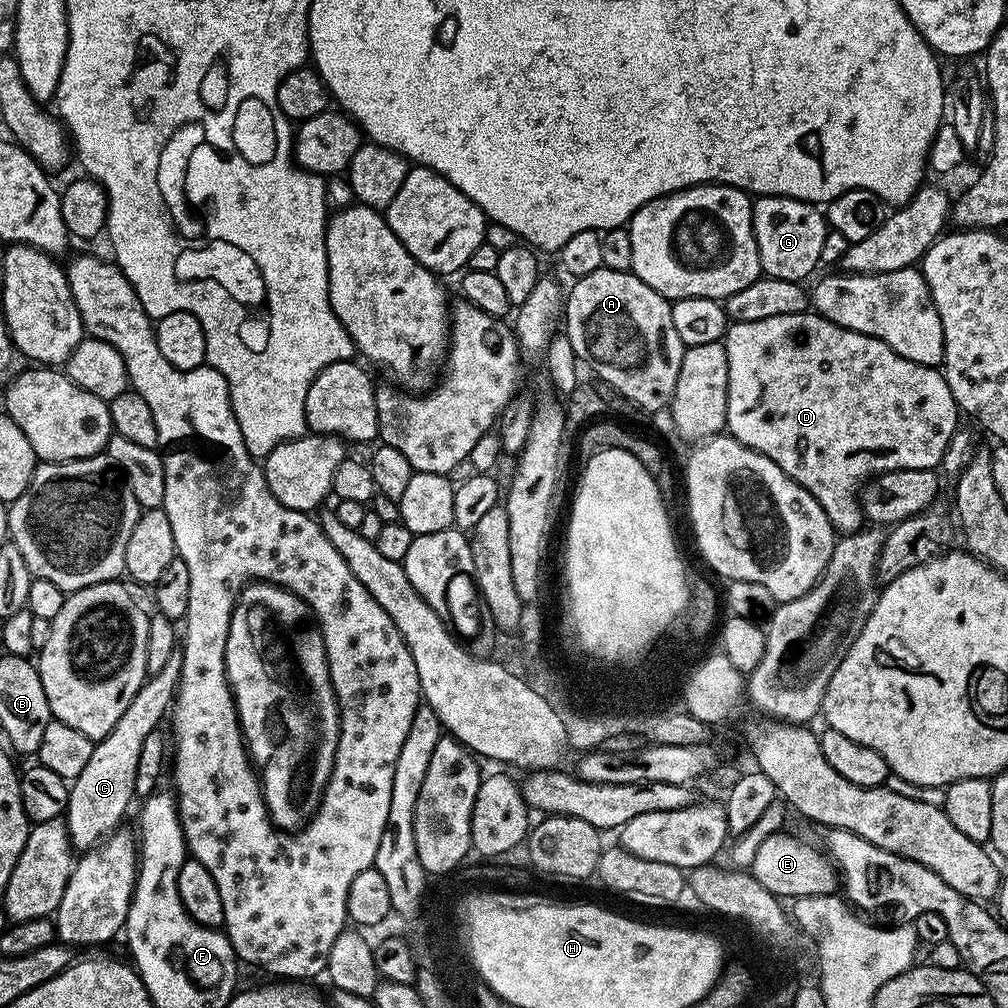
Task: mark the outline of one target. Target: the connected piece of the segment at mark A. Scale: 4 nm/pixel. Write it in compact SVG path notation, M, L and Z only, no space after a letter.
M602 267L594 270L594 274L586 274L579 277L575 281L576 284L566 292L566 299L564 302L564 311L562 313L562 324L566 329L566 335L570 340L570 345L573 347L574 354L577 361L589 364L602 379L605 380L607 387L613 393L625 396L632 404L637 404L640 408L645 408L648 412L656 412L659 408L667 409L672 403L672 395L674 394L674 386L678 382L678 370L682 368L682 358L684 357L685 346L682 338L678 338L678 330L674 330L674 318L672 317L672 306L665 296L658 294L658 290L650 290L650 286L646 286L646 282L642 282L642 278L638 278L631 270L627 272L619 272L618 270L610 270Z

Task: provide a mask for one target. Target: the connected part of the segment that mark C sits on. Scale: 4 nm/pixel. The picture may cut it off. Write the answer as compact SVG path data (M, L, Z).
M177 650L170 654L170 659L166 661L166 666L162 666L162 670L158 670L158 674L149 676L144 681L144 685L138 690L138 694L134 694L134 698L130 702L130 706L126 706L126 711L122 713L122 718L118 718L118 722L114 722L114 730L110 730L110 734L106 734L102 739L95 741L92 745L92 753L90 754L90 762L86 762L82 774L78 774L76 780L71 781L68 789L68 811L66 819L68 821L68 837L72 840L73 849L91 850L97 844L108 839L113 832L121 827L120 824L124 820L124 815L128 812L132 800L136 796L134 790L134 774L138 770L138 757L142 751L142 745L146 743L146 737L151 732L157 731L161 727L160 723L165 723L166 717L169 715L170 709L176 699L176 690L180 687L180 671L182 670L183 651Z

